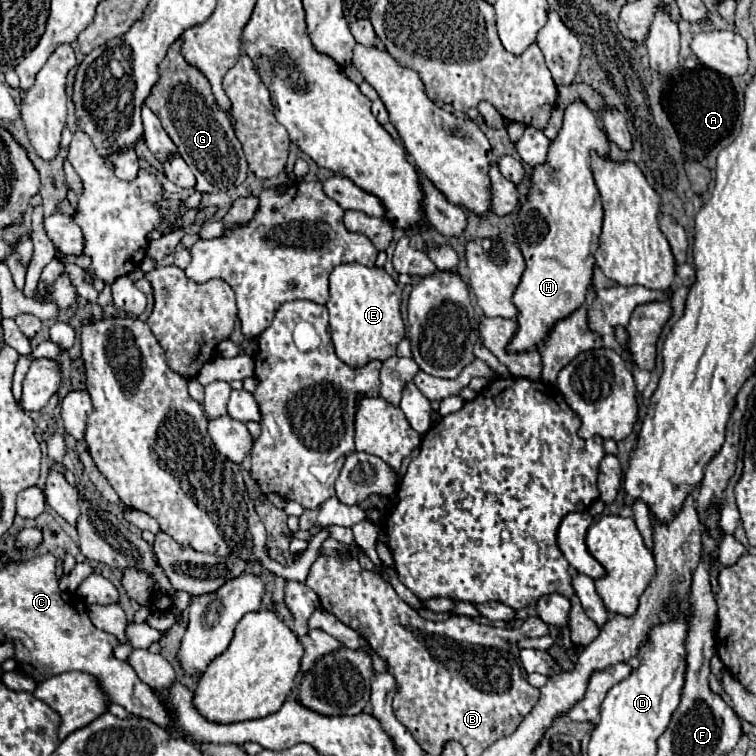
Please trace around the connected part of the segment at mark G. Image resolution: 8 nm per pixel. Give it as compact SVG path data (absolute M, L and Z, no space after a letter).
M182 38L170 46L164 62L160 64L158 82L152 86L146 104L160 118L164 130L176 144L178 154L194 172L198 192L226 192L246 180L248 164L242 144L236 138L232 118L216 104L206 76L184 60Z

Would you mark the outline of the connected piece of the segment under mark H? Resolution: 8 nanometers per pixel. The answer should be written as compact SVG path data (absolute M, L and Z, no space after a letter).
M574 102L564 112L564 126L548 150L546 164L532 170L528 200L514 222L526 270L512 298L520 312L520 328L508 346L510 352L538 348L554 320L566 318L584 304L586 290L592 284L594 252L604 214L590 170L590 150L608 156L608 138L594 112L586 104Z

